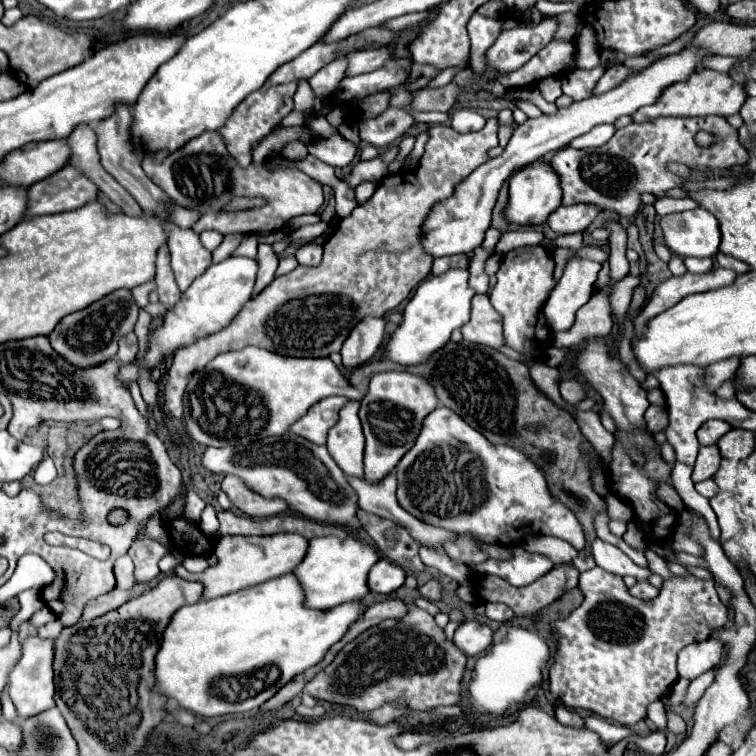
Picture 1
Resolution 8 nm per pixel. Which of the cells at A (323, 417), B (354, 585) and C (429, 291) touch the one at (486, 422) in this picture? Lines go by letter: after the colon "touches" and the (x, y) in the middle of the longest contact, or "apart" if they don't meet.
A: apart
B: apart
C: touches (428, 357)

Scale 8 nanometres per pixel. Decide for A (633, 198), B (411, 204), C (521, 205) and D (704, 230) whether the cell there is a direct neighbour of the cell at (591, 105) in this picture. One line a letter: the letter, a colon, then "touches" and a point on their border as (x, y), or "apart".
A: touches (557, 150)
B: touches (438, 201)
C: touches (521, 168)
D: apart

